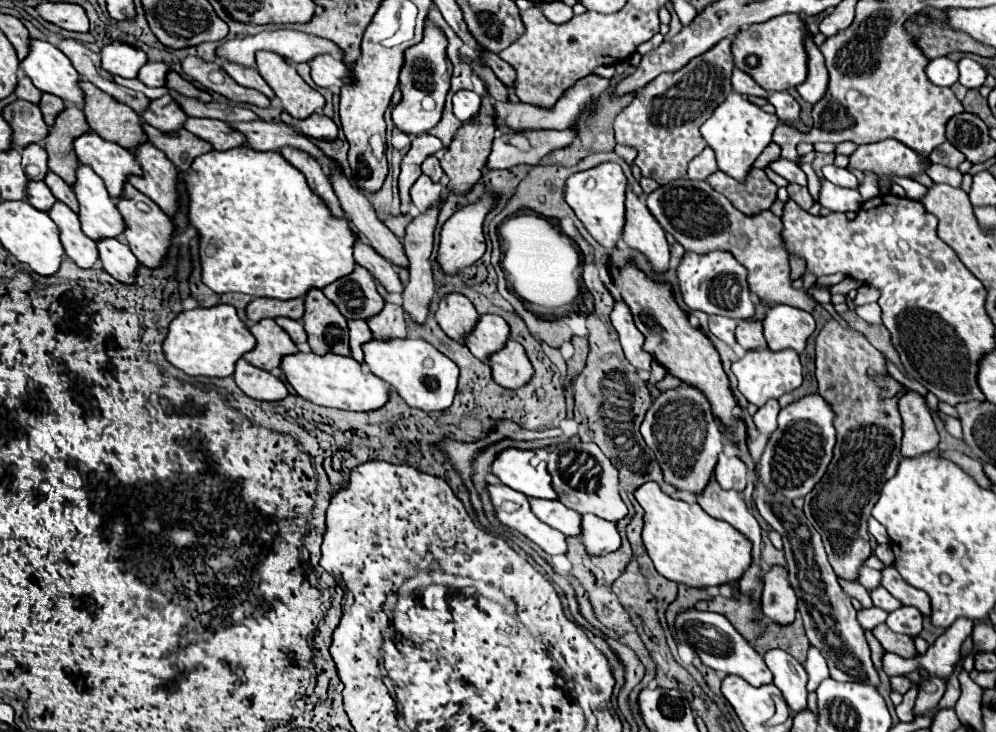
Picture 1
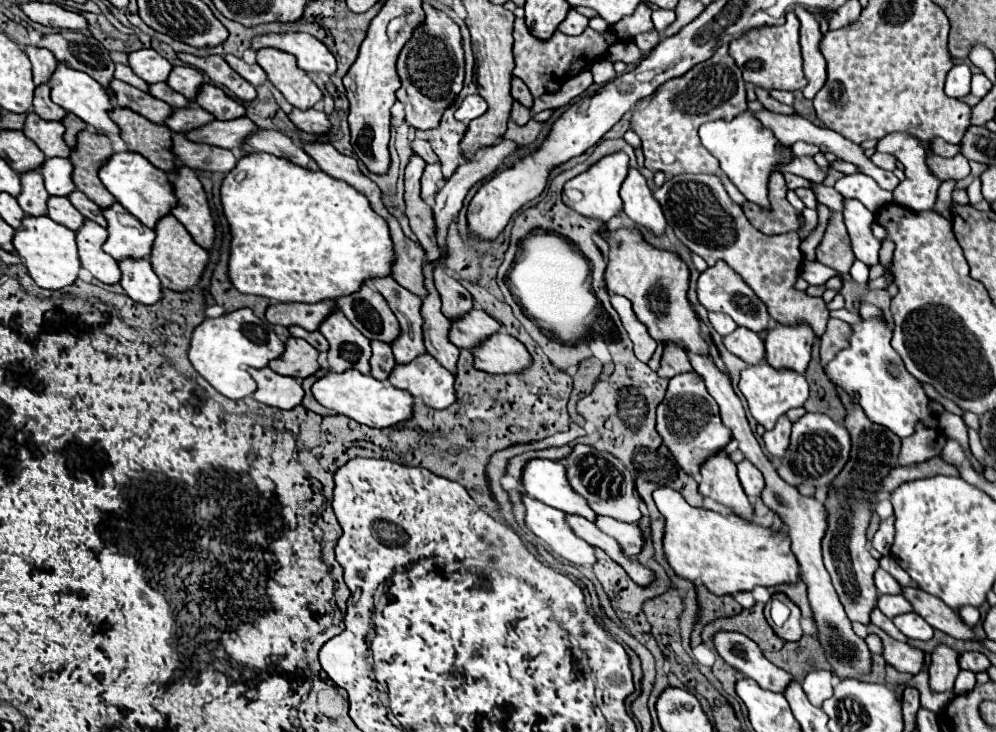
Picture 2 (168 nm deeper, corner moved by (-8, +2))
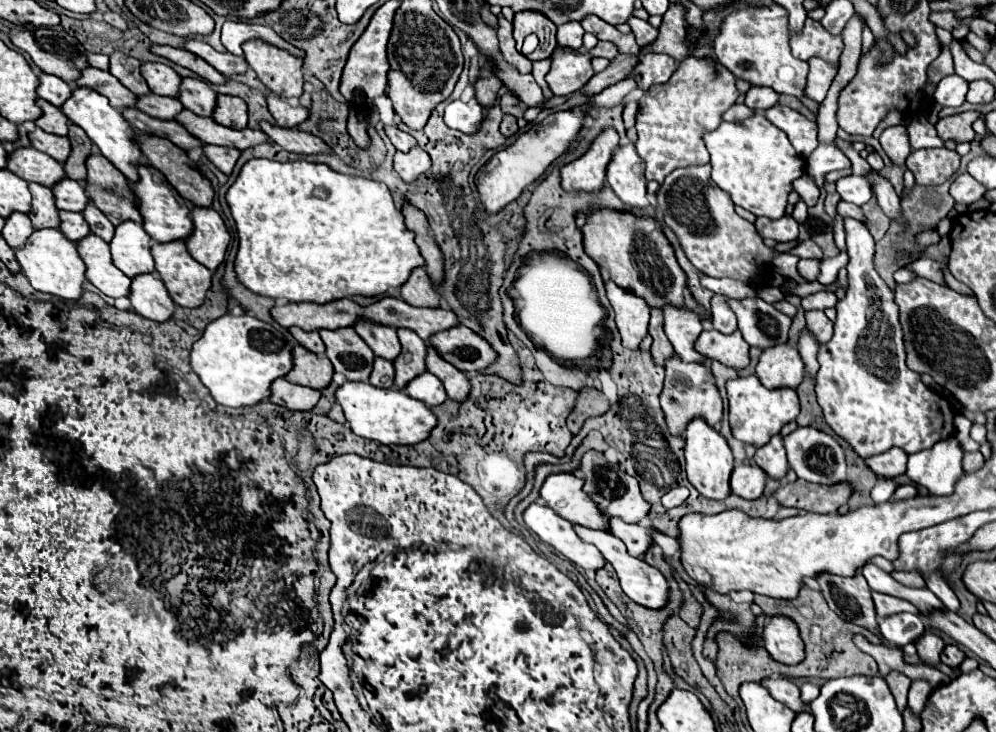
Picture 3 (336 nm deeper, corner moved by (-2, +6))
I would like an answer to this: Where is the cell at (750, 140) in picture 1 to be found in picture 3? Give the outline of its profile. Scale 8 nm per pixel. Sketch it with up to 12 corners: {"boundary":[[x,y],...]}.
{"boundary":[[763,113],[703,135],[735,205],[785,213],[805,161]]}

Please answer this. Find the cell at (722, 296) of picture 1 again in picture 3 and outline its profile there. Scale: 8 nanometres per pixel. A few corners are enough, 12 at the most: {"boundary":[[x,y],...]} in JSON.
{"boundary":[[761,297],[727,299],[749,345],[787,341],[791,317]]}

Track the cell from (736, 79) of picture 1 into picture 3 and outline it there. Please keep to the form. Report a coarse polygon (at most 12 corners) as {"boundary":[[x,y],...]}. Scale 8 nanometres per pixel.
{"boundary":[[787,105],[763,111],[789,135],[795,151],[809,157],[817,147],[817,125]]}

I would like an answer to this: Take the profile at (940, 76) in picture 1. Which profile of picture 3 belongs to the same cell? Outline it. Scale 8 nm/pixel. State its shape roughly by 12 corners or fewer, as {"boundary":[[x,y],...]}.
{"boundary":[[947,75],[935,89],[935,101],[959,107],[967,95],[967,81]]}

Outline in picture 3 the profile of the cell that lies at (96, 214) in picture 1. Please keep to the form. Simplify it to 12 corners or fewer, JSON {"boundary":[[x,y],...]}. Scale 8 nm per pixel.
{"boundary":[[115,227],[113,265],[127,277],[155,271],[145,229]]}

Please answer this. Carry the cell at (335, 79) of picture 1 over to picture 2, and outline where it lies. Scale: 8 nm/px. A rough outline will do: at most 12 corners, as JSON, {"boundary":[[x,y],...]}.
{"boundary":[[265,33],[251,49],[273,47],[295,55],[307,73],[337,69],[331,51],[307,33]]}

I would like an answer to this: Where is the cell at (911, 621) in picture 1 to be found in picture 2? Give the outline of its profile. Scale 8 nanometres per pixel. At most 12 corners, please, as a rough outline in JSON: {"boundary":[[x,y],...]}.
{"boundary":[[917,613],[897,615],[895,627],[909,639],[929,641],[933,627]]}

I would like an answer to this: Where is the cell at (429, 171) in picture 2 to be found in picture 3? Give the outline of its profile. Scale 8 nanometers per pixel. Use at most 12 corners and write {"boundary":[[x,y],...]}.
{"boundary":[[421,147],[397,151],[395,169],[405,183],[429,171],[431,157]]}

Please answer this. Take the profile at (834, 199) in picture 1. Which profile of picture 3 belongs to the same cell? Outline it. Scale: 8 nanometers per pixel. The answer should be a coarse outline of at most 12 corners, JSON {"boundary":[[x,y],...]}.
{"boundary":[[845,217],[849,289],[815,377],[861,455],[929,449],[951,403],[905,363],[875,241]]}

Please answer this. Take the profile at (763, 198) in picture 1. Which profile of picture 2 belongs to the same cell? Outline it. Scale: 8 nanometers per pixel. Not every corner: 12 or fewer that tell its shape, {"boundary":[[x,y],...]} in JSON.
{"boundary":[[781,173],[769,181],[773,211],[745,203],[751,225],[765,235],[799,231],[801,211],[785,199]]}

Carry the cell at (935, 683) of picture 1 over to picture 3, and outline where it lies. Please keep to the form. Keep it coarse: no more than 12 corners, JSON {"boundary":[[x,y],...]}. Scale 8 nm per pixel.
{"boundary":[[925,631],[915,641],[925,665],[941,663],[945,643],[939,635]]}

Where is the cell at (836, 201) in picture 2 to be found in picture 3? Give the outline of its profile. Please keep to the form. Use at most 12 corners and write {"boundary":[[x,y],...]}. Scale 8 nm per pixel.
{"boundary":[[843,201],[837,203],[841,217],[855,217],[865,221],[863,211],[857,205]]}

